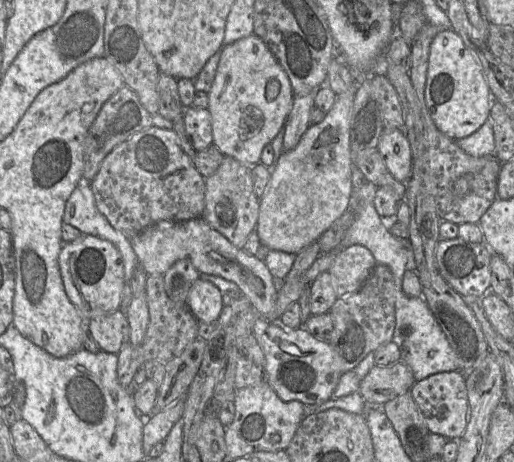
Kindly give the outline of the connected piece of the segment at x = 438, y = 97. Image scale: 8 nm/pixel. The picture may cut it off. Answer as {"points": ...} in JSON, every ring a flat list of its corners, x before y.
{"points":[[452,29,438,31,430,44,424,100,438,130,455,141,476,132,490,117,493,99,482,66]]}

